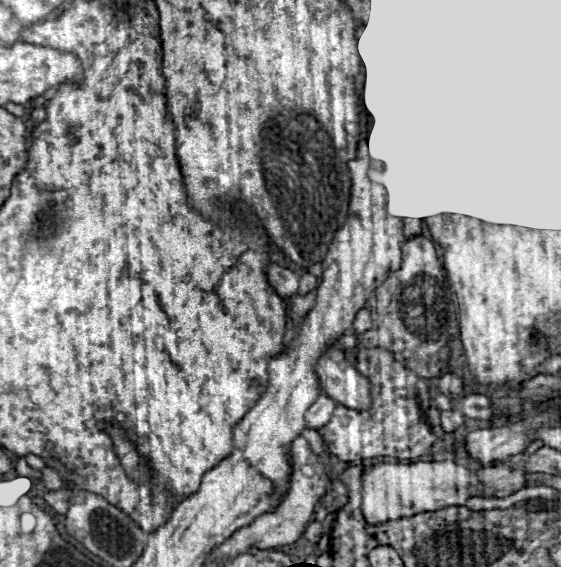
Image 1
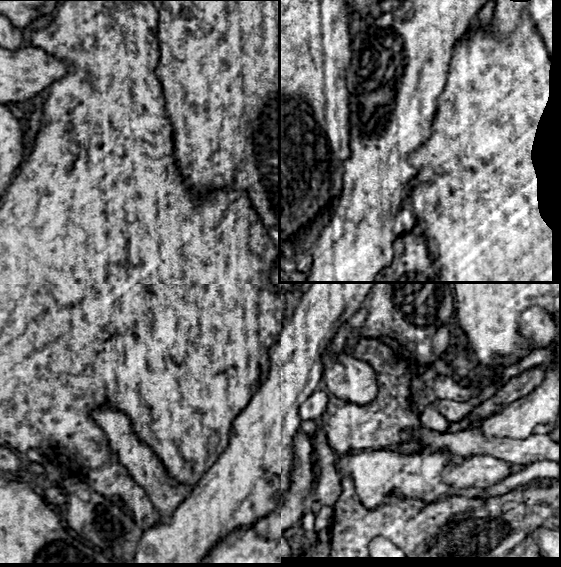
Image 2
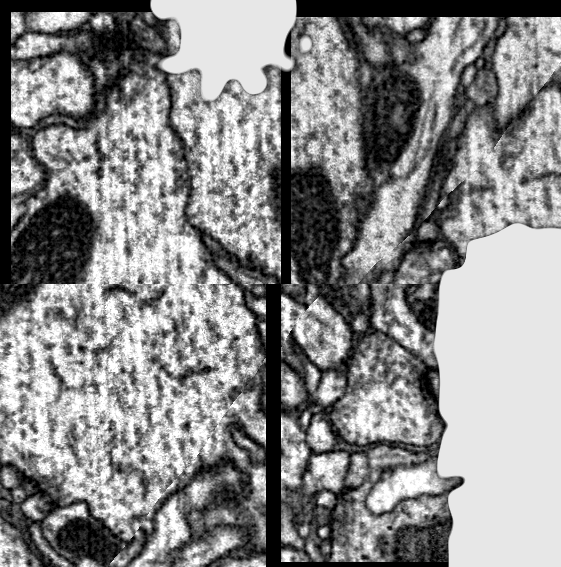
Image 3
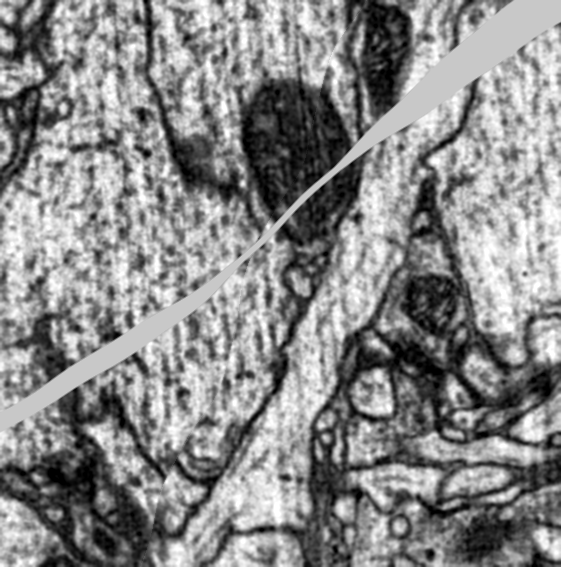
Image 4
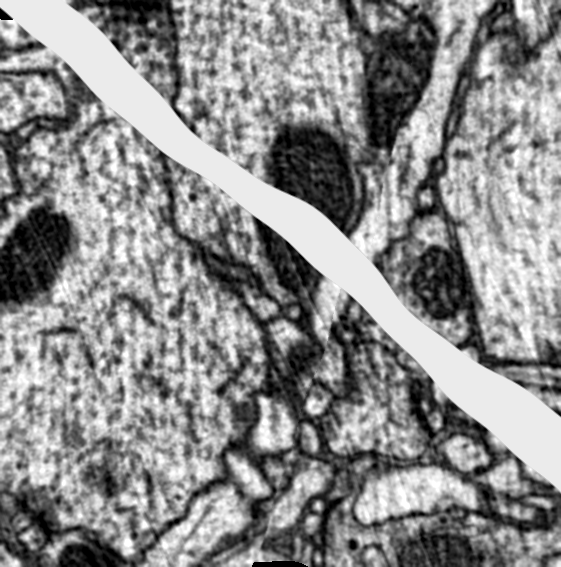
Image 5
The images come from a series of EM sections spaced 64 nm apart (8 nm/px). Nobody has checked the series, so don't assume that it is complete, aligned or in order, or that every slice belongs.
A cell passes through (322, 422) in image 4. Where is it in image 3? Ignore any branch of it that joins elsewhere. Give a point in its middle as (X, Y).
(332, 387)

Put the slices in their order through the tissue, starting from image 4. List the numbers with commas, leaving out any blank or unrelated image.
4, 2, 1, 5, 3

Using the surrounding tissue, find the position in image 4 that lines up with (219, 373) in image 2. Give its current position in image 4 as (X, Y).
(230, 377)

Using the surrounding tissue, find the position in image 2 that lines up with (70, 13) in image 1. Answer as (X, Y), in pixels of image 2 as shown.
(67, 14)

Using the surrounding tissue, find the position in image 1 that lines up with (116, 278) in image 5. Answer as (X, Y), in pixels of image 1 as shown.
(126, 256)

